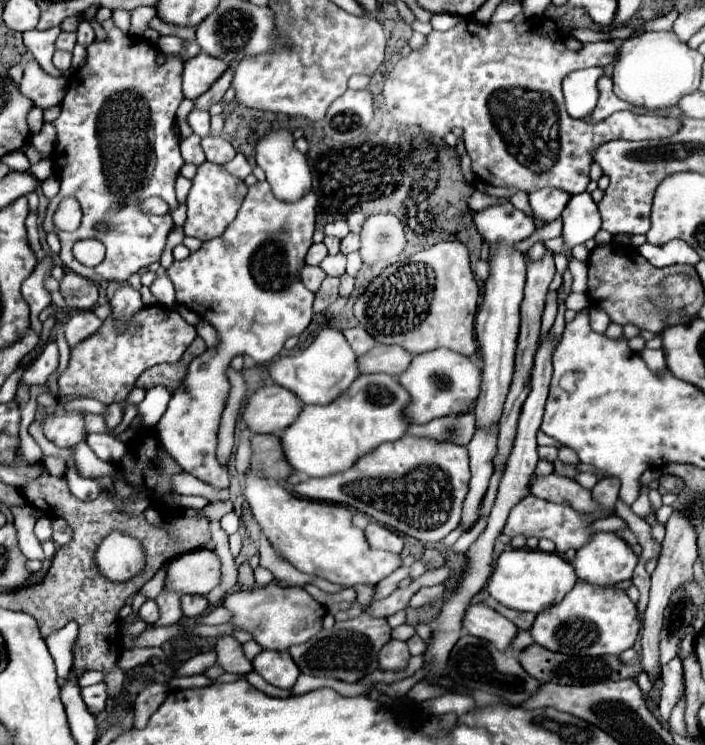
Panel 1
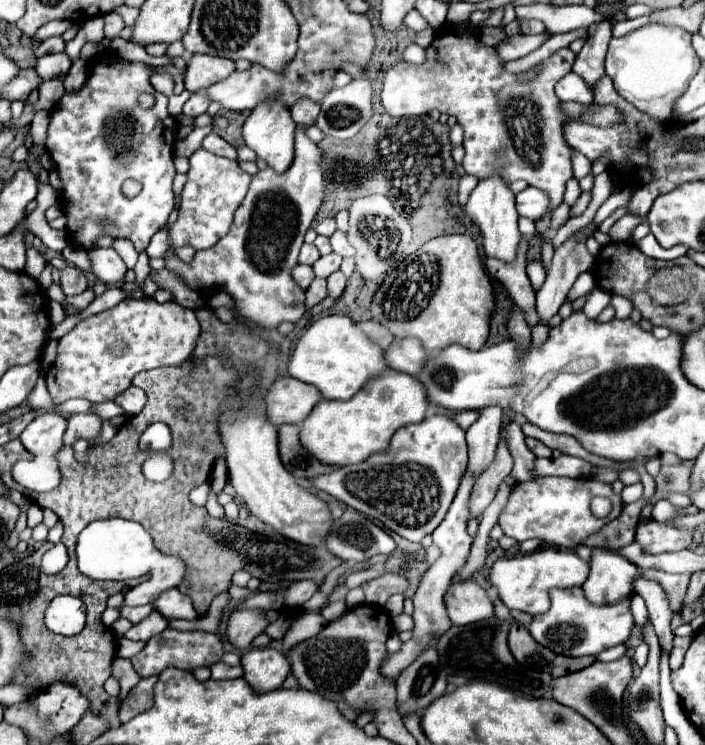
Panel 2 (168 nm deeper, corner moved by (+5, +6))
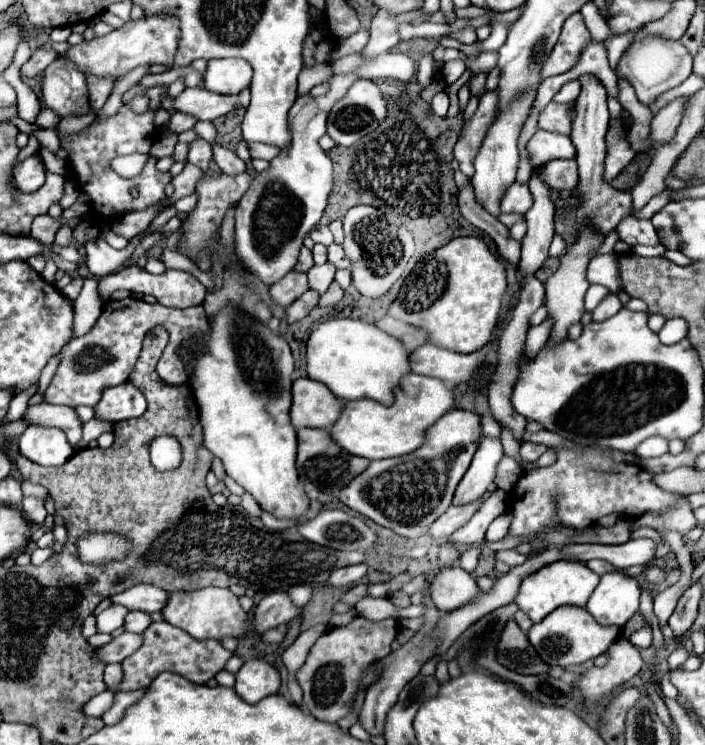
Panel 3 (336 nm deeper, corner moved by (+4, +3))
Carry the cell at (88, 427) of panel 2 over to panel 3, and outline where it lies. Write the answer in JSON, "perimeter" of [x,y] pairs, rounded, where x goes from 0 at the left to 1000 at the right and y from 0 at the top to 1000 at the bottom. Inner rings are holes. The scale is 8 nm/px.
{"perimeter":[[[57,541],[48,546],[40,546],[34,562],[48,570],[65,570],[65,573],[82,573],[94,581],[102,600],[108,600],[116,589],[116,565],[111,554],[99,546],[82,546]]]}

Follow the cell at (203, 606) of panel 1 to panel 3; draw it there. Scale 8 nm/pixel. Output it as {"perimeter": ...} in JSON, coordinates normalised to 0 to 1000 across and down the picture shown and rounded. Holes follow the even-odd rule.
{"perimeter":[[[196,783],[196,785],[184,788],[182,793],[159,801],[162,809],[176,812],[184,820],[210,820],[210,823],[230,820],[235,815],[238,804],[241,804],[241,796],[216,783]]]}

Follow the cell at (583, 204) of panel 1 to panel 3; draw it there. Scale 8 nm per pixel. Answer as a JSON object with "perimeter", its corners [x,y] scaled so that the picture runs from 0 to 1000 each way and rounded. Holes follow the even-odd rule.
{"perimeter":[[[789,213],[774,219],[774,224],[769,227],[769,238],[783,254],[814,254],[820,246],[820,221],[817,216]]]}

